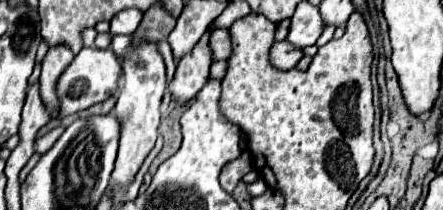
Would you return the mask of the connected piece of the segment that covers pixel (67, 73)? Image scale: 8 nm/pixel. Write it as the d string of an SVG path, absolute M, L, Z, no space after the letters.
M82 47L80 53L74 57L74 61L62 71L62 77L58 77L58 117L72 115L76 111L88 109L94 103L102 103L110 95L114 95L118 87L120 77L120 65L112 49L96 49L96 47Z

